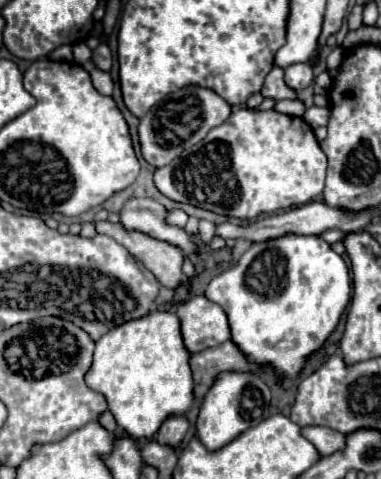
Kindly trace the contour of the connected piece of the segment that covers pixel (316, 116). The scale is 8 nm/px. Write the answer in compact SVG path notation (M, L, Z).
M309 107L307 113L303 115L303 119L311 127L323 127L329 121L329 107Z

